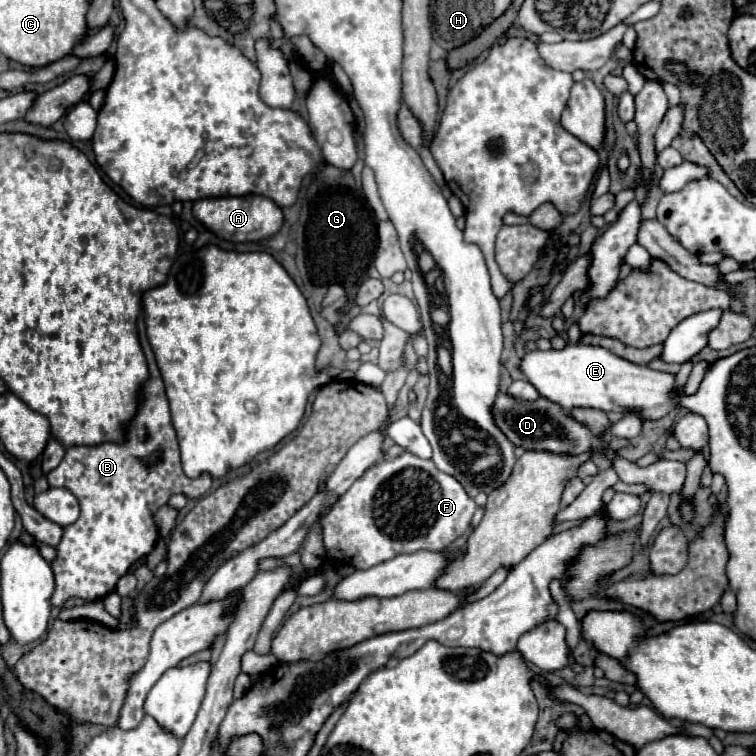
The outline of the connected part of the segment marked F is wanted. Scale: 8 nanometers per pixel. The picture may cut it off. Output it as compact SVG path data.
M403 453L397 459L379 461L375 467L367 469L331 507L331 511L323 515L323 547L331 559L347 561L355 569L369 569L387 559L393 559L395 555L415 553L419 549L445 549L453 539L465 533L465 529L471 525L475 509L475 501L467 495L467 491L463 491L463 485L455 477L439 471L435 463L427 459Z

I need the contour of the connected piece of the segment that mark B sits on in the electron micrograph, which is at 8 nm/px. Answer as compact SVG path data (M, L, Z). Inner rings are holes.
M139 321L139 339L147 359L149 377L139 391L137 413L127 421L123 441L71 445L59 467L47 473L51 487L67 487L81 505L79 519L65 527L63 539L57 545L57 559L51 563L55 573L51 603L55 607L61 607L69 597L97 601L111 593L131 565L153 549L159 537L159 529L153 519L155 511L175 493L199 499L211 489L209 475L189 479L181 469L177 437L169 417L169 403L143 321ZM155 453L159 453L159 461L155 465L147 465L149 457Z

